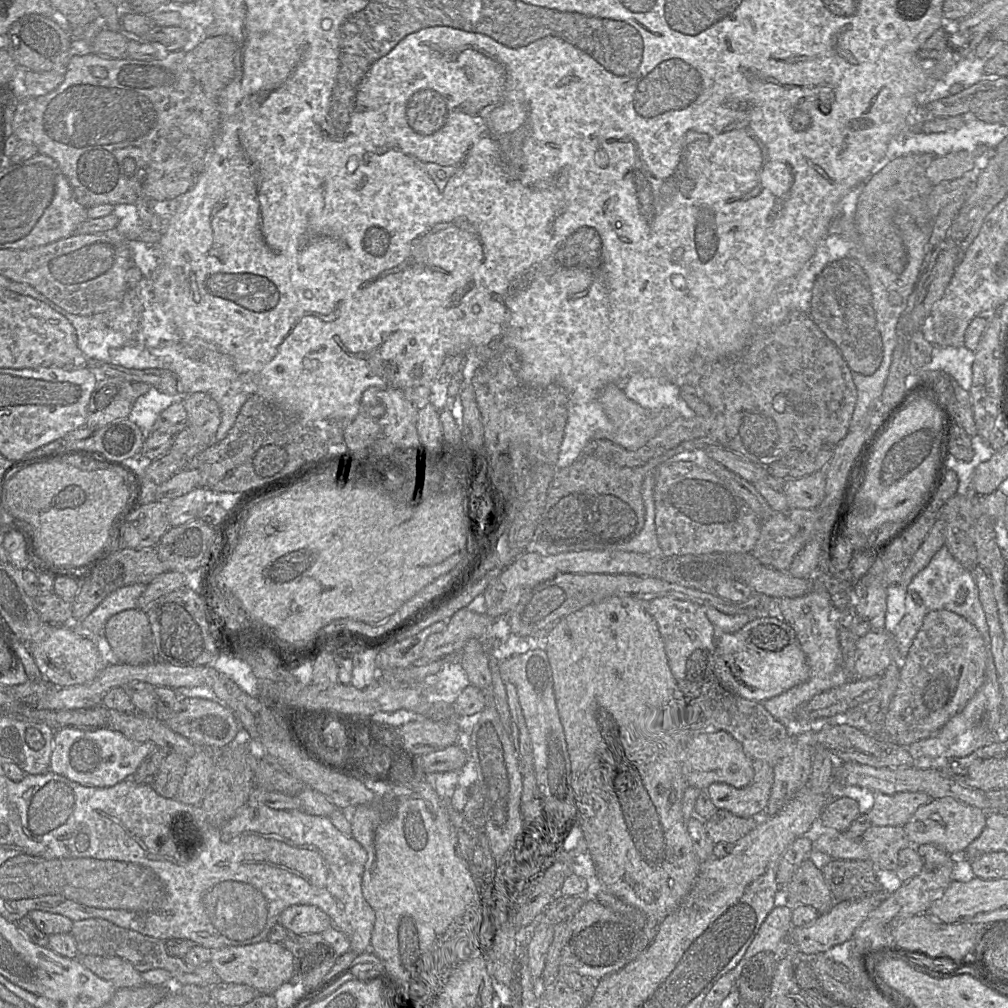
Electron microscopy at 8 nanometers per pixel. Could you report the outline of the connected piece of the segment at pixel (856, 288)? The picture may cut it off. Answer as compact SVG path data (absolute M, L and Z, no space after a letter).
M851 257L828 264L812 288L810 317L836 345L852 372L872 375L883 358L883 343L876 325L869 280L861 265Z

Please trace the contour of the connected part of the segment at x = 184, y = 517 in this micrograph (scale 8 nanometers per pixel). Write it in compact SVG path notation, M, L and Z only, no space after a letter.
M195 487L189 493L171 500L168 504L168 521L170 527L182 525L198 518L206 506L206 488Z

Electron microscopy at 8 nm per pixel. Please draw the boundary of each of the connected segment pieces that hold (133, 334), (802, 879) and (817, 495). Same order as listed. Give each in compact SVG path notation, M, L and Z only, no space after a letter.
M12 281L11 284L7 286L7 290L20 295L32 297L38 301L46 303L53 310L66 317L75 329L79 349L89 359L109 363L111 349L119 349L123 346L135 343L137 338L141 323L141 316L143 313L143 306L139 299L139 282L136 283L133 288L130 288L128 284L128 289L123 297L122 303L118 307L89 316L75 315L67 312L46 296L38 292L32 286L25 283Z
M811 858L805 860L793 875L788 894L792 903L812 906L820 914L828 912L835 904L822 870L813 864Z
M824 471L784 480L784 493L788 508L815 509L825 497L826 476Z

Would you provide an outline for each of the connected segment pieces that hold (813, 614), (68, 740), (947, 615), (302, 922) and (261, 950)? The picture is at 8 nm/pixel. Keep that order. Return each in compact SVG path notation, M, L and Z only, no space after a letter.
M816 575L810 578L812 588L807 594L779 598L780 616L794 630L809 668L809 677L805 682L762 702L767 711L782 724L797 720L796 710L800 705L809 702L816 695L846 682L846 672L843 673L842 670L843 657L839 642L841 613L833 605L831 596L820 578Z
M64 727L54 732L49 770L84 786L111 787L134 773L145 757L156 748L157 746L152 742L134 741L121 732L110 728L79 729Z
M934 610L934 611L931 611L928 614L926 614L926 616L924 617L922 626L921 626L920 630L917 632L917 634L913 640L913 643L908 651L905 662L900 670L898 686L897 686L897 689L892 697L892 700L889 704L889 707L888 707L888 711L887 711L887 714L885 717L885 729L890 737L890 742L885 742L885 743L893 743L893 744L896 744L896 745L901 746L901 747L909 748L914 743L916 743L920 740L926 739L926 738L934 735L935 733L937 733L950 720L950 718L952 718L954 715L956 715L958 712L960 712L966 706L968 701L974 696L974 694L977 692L977 690L981 687L981 685L983 684L983 681L984 681L986 662L987 662L987 648L986 648L986 645L984 642L984 638L983 638L982 634L980 633L980 631L972 623L970 623L964 617L962 617L956 613L953 613L951 611L948 611L948 610Z
M314 905L289 906L280 914L278 923L285 927L292 936L321 934L333 927L329 915Z
M268 940L246 946L225 946L212 950L210 963L221 981L249 985L256 989L259 995L272 995L282 984L289 982L294 973L293 954L282 943L274 943Z

